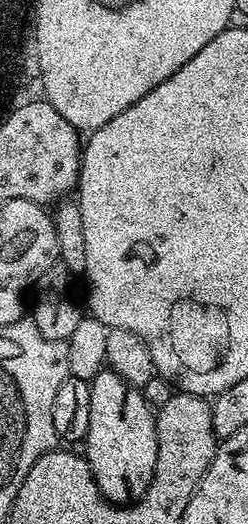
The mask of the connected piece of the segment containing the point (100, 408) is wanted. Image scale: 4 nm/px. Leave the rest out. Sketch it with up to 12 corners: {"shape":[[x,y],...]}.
{"shape":[[108,367],[90,381],[85,459],[129,505],[156,471],[158,423]]}

